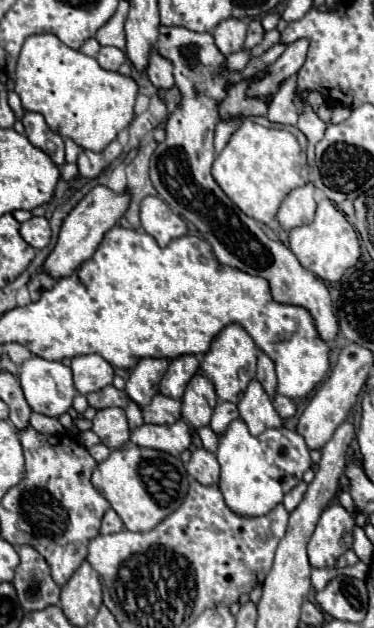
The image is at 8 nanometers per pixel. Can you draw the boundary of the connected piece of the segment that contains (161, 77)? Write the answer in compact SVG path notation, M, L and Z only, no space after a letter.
M153 50L149 56L147 76L155 88L171 88L175 84L171 62L167 58L163 58L157 50Z

